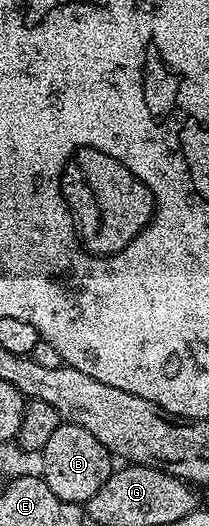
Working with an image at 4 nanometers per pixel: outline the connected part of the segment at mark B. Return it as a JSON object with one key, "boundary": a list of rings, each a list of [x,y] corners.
{"boundary":[[[65,422],[59,423],[52,438],[48,438],[40,453],[40,459],[42,459],[40,475],[48,490],[52,490],[56,498],[64,498],[64,502],[83,506],[90,501],[92,494],[96,494],[96,490],[100,490],[100,486],[104,486],[112,471],[110,465],[112,457],[106,451],[106,447],[96,442],[96,438],[88,434],[88,430]]]}

